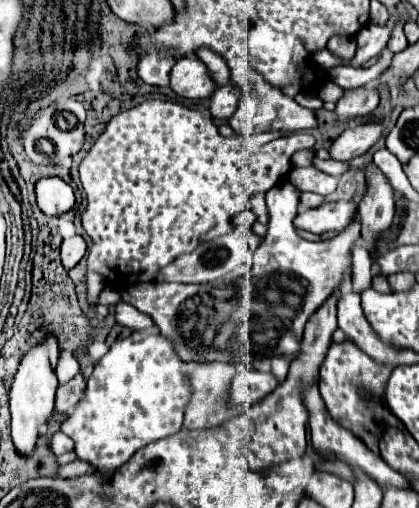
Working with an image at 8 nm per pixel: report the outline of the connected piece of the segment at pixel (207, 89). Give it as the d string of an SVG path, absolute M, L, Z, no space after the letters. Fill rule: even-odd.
M187 56L179 60L171 70L171 84L169 84L179 96L183 98L209 98L217 84L209 74L209 68L205 62L197 56Z

